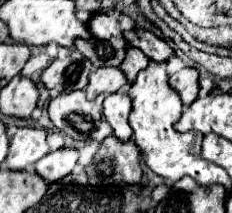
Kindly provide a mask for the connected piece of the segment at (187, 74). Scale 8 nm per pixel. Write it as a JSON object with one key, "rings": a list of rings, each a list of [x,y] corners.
{"rings":[[[184,67],[170,75],[170,85],[176,89],[184,105],[190,105],[198,97],[198,71],[192,67]]]}

